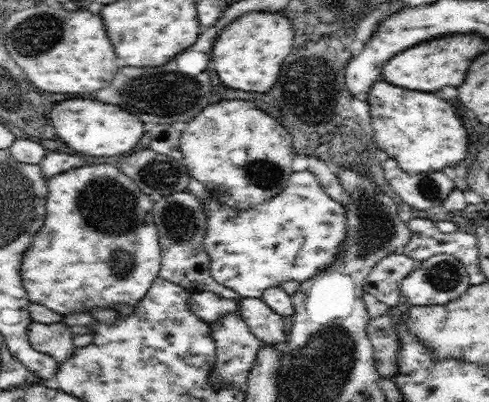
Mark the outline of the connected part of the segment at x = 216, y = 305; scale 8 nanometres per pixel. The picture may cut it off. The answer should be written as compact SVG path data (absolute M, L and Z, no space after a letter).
M193 292L189 307L198 318L204 322L216 322L229 312L239 312L239 299L227 299L220 297L215 292Z

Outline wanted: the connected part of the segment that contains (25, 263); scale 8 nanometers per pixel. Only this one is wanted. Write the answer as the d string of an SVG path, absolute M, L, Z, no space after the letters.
M96 164L96 166L82 166L82 168L70 169L64 173L56 174L48 179L48 198L46 199L46 219L40 232L36 234L30 244L27 254L24 254L21 264L20 280L26 290L31 303L46 306L61 315L69 315L77 312L86 312L92 307L114 308L115 304L129 304L135 307L142 297L152 287L152 282L159 276L161 269L161 244L152 208L155 201L140 189L126 174L120 172L120 168L110 164Z

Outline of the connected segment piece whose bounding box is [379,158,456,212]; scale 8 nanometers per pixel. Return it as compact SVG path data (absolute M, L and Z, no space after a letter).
M388 158L379 170L390 188L402 198L405 207L418 211L437 210L456 189L454 182L442 171L408 173L402 171L392 158Z

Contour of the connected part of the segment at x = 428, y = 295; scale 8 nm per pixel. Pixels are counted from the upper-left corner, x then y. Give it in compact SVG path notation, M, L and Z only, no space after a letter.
M438 253L417 262L415 269L401 284L402 296L406 296L410 305L445 305L457 299L470 289L469 274L464 265L451 254Z

